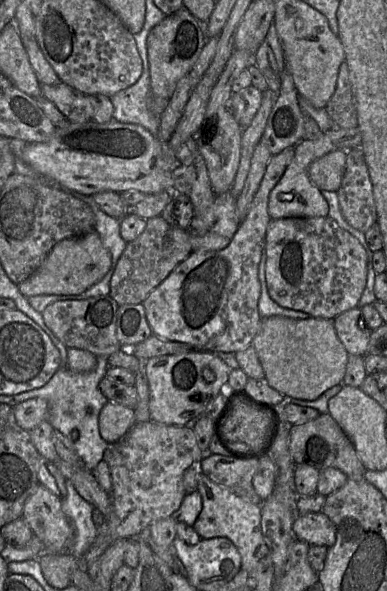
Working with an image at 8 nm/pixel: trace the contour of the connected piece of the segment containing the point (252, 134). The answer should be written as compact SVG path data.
M270 89L263 93L263 100L259 110L250 125L242 132L239 167L233 185L229 191L235 198L237 198L243 190L249 173L254 149L262 139L269 114L276 100L275 96L276 93L273 93Z

